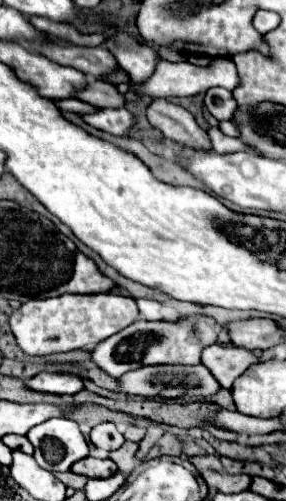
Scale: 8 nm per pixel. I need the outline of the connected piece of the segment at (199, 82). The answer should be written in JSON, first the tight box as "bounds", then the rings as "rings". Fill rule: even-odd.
{"bounds":[133,57,237,97],"rings":[[[215,57],[207,67],[193,65],[189,61],[183,63],[171,63],[171,61],[159,61],[155,73],[141,85],[133,85],[133,89],[139,95],[151,95],[151,97],[189,97],[197,93],[205,93],[211,87],[225,87],[233,91],[237,85],[237,73],[235,73],[235,63],[227,57]]]}

